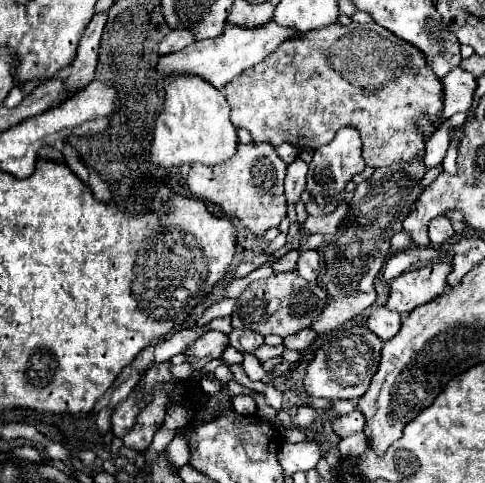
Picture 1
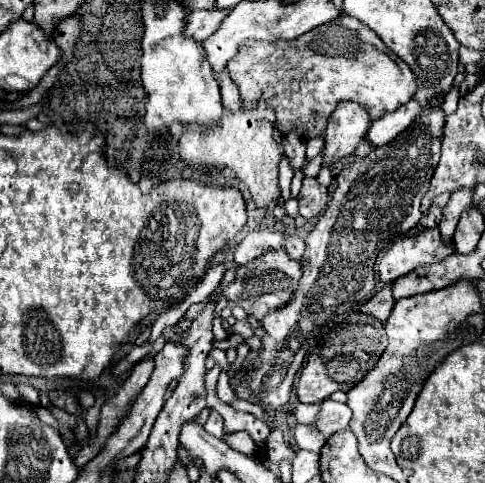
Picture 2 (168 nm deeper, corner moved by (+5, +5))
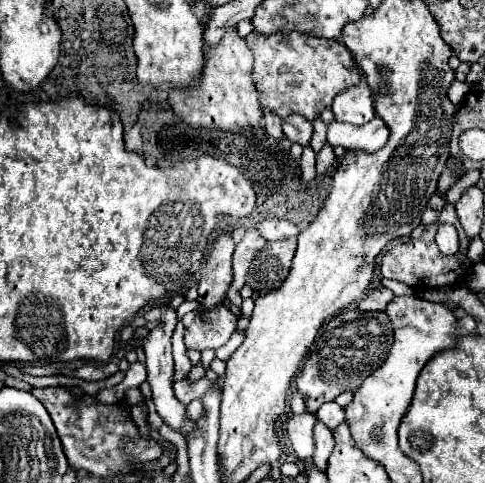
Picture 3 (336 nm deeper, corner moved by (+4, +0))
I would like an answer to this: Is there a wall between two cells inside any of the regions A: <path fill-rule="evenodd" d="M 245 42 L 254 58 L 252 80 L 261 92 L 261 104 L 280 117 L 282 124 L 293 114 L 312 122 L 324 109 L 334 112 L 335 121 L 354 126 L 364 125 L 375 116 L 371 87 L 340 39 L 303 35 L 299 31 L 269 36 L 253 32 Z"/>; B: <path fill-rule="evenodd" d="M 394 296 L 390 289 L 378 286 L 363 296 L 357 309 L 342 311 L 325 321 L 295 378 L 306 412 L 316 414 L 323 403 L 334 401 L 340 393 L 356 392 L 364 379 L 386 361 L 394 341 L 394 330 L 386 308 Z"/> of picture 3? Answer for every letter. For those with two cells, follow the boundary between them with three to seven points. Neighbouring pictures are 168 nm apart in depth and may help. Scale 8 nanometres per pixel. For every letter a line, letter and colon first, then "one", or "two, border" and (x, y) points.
A: two, border (364, 80), (354, 83), (336, 94), (330, 104), (331, 108)
B: two, border (358, 308), (366, 311), (382, 310), (385, 312)

